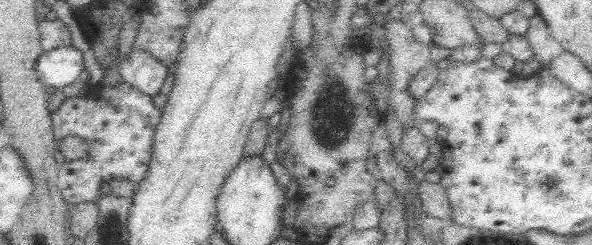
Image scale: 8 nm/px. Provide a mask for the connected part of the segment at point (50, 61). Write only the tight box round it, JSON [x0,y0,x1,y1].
[36,45,86,89]

